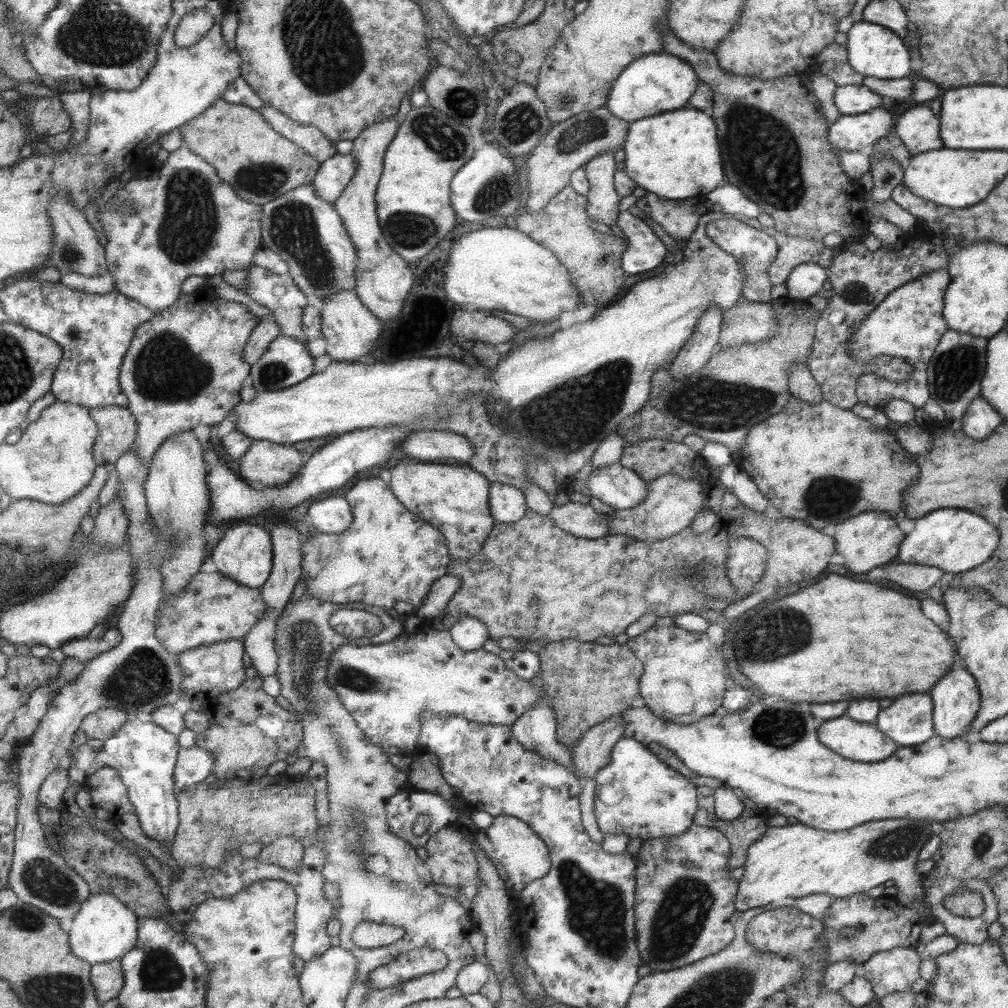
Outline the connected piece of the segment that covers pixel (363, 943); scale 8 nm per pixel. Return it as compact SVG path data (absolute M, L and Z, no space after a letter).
M362 922L353 933L353 940L361 948L379 948L389 946L405 936L406 930L401 927L388 926L377 922Z

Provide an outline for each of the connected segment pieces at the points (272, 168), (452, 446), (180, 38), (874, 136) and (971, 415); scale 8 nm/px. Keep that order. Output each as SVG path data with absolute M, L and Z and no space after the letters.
M221 97L182 129L186 144L218 170L247 202L264 205L304 184L313 184L322 165L291 139L285 138L250 106L231 104Z
M427 429L409 433L400 448L408 456L419 458L421 463L437 462L439 458L466 462L472 453L470 442L463 435Z
M199 9L183 19L179 24L175 43L178 47L191 47L201 41L215 27L215 18L207 9Z
M884 105L869 112L841 115L828 128L828 142L843 152L867 151L875 141L887 136L893 118Z
M978 396L965 409L960 431L973 440L983 440L990 436L1000 424L1002 424L1000 416L982 396Z

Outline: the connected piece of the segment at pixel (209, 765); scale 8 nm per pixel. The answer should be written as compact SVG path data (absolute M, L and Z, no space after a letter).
M199 746L182 748L175 769L176 790L181 793L193 785L203 783L207 776L213 774L215 757Z

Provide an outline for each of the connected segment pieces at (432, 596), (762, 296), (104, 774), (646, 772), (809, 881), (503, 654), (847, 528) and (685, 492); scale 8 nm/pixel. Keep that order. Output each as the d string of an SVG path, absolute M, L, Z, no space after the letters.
M445 575L437 581L433 581L426 597L422 598L422 605L415 614L421 619L439 616L445 612L449 599L461 588L461 581L455 576Z
M719 218L712 220L706 226L706 234L710 237L715 246L722 248L727 254L736 258L742 264L744 270L744 288L742 297L750 302L769 303L770 279L767 278L766 268L777 252L777 245L774 238L771 238L763 229L755 229L745 225L737 219Z
M103 767L88 777L84 789L92 797L96 809L117 811L123 808L123 812L136 812L135 805L130 801L128 786L110 767Z
M621 736L611 747L608 763L599 768L594 775L596 793L594 796L594 815L598 829L603 834L624 834L628 840L639 838L647 840L683 834L690 828L693 814L698 812L698 798L695 798L695 786L685 777L663 764L642 743Z
M893 818L871 821L854 826L853 829L839 832L817 830L815 827L801 823L786 824L781 827L766 826L763 836L746 850L746 861L742 864L743 874L737 880L738 890L735 893L734 906L738 911L746 911L757 907L771 907L782 903L786 898L801 898L811 894L826 894L833 898L854 896L867 893L887 880L893 880L897 887L895 899L898 904L915 910L923 922L935 919L922 914L924 891L922 890L922 875L917 876L913 866L918 860L919 849L931 836L928 820L909 820Z
M488 639L481 649L499 656L504 665L512 670L520 679L530 680L539 672L539 659L537 653L525 649L501 649L496 646L496 642Z
M867 512L867 514L857 514L855 518L849 518L835 526L832 537L838 550L839 566L851 570L851 572L868 572L871 569L888 565L891 558L897 556L900 545L903 542L903 532L897 528L895 520L891 520L883 512Z
M664 474L648 483L647 498L643 500L641 505L633 507L633 509L614 511L611 516L607 516L608 535L629 536L629 538L647 541L650 544L661 540L669 539L671 536L679 533L681 530L690 527L699 510L703 508L704 496L702 495L703 486L697 479L683 479L677 475Z

